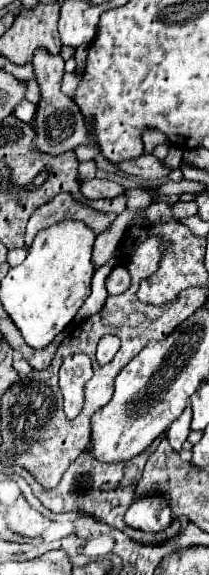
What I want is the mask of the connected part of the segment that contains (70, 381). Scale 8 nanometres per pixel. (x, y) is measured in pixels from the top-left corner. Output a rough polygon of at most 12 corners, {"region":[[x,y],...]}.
{"region":[[87,354],[59,368],[63,410],[73,420],[83,408],[83,386],[93,370]]}

